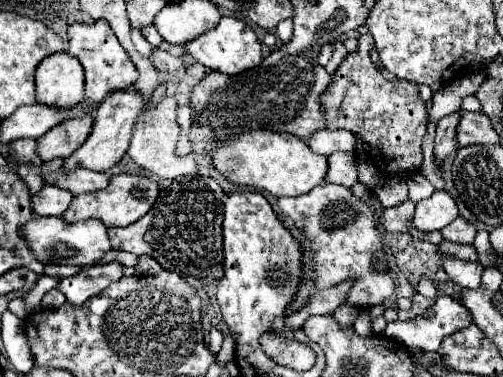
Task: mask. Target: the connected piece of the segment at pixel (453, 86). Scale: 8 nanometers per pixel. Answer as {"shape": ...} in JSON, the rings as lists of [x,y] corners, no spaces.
{"shape":[[[473,74],[465,78],[457,78],[451,84],[443,86],[443,90],[433,94],[433,108],[431,108],[431,122],[439,122],[443,116],[461,110],[461,100],[467,94],[475,94],[479,86],[485,82],[485,74]]]}

